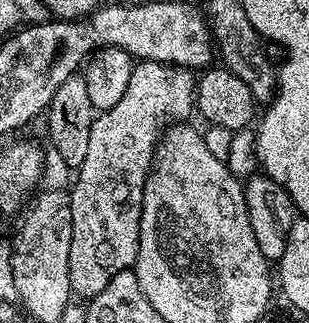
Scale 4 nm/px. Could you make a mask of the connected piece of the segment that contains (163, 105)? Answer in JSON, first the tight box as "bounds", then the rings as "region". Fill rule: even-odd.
{"bounds":[68,60,195,301],"region":[[[141,60],[135,62],[124,97],[112,109],[95,114],[88,153],[69,192],[72,241],[68,276],[75,296],[83,295],[83,300],[89,301],[116,273],[133,268],[140,249],[142,198],[154,155],[167,124],[189,120],[190,111],[195,110],[195,86],[191,68]]]}

